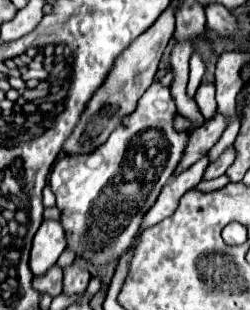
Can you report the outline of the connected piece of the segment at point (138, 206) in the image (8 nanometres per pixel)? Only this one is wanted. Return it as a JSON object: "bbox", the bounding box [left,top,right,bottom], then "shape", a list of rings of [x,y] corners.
{"bbox":[50,85,188,267],"shape":[[[152,85],[140,97],[136,111],[120,123],[120,127],[102,147],[88,155],[64,155],[54,163],[50,173],[50,187],[56,197],[56,207],[62,213],[60,223],[66,233],[66,249],[74,251],[76,257],[82,257],[94,267],[104,267],[110,261],[118,259],[130,247],[142,223],[142,217],[154,205],[164,183],[172,177],[188,143],[188,135],[178,133],[172,127],[174,113],[176,105],[170,95],[170,89],[162,85]]]}

